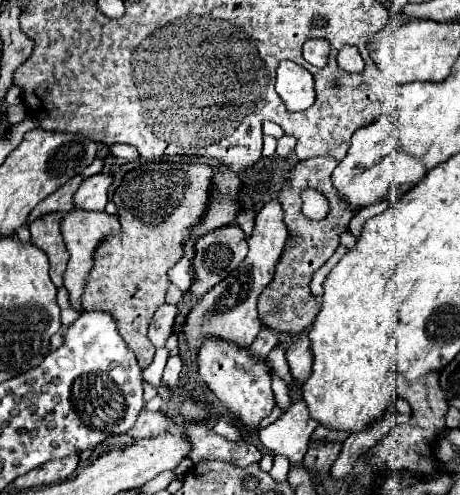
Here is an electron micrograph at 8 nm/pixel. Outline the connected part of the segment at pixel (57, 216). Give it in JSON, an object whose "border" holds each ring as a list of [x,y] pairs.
{"border":[[[49,213],[39,219],[35,219],[29,229],[31,229],[31,243],[45,251],[51,263],[51,279],[57,289],[63,287],[63,273],[67,267],[67,251],[61,239],[61,219],[63,213]]]}

